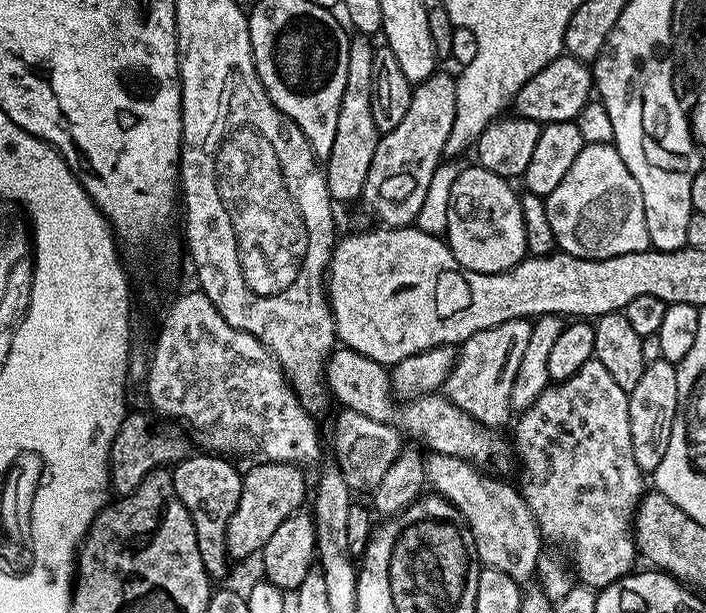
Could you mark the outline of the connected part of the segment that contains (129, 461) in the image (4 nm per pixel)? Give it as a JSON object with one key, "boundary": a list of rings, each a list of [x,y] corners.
{"boundary":[[[147,411],[125,413],[122,426],[111,444],[108,459],[109,485],[117,496],[128,496],[139,486],[145,475],[156,468],[174,466],[185,459],[188,449],[187,433],[176,424],[155,420]]]}

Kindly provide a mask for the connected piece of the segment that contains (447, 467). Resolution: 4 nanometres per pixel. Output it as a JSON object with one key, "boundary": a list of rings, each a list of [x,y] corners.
{"boundary":[[[432,454],[426,460],[426,480],[431,491],[449,500],[460,511],[472,532],[481,565],[502,570],[521,582],[531,581],[542,549],[540,528],[528,503],[513,485],[511,488],[500,481],[503,479],[483,476],[480,472],[483,471],[479,467],[450,456]]]}

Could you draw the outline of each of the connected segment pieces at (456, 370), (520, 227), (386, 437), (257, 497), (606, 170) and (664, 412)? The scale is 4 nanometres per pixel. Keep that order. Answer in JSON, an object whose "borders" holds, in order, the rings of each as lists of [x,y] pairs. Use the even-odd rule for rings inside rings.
{"borders":[[[[513,318],[495,324],[490,330],[473,332],[468,340],[459,345],[456,365],[448,376],[443,377],[443,395],[447,396],[450,402],[454,402],[458,410],[470,414],[470,418],[474,418],[489,430],[503,429],[500,427],[508,419],[513,419],[510,390],[514,390],[514,378],[518,378],[518,366],[522,363],[526,342],[530,342],[532,325],[531,319]]],[[[467,166],[454,182],[446,243],[463,268],[481,274],[503,274],[525,259],[528,247],[520,196],[508,184],[505,177],[479,166]]],[[[344,410],[339,414],[341,416],[336,420],[336,433],[332,436],[332,444],[336,447],[337,461],[335,460],[335,463],[338,465],[340,473],[346,478],[349,488],[357,493],[364,491],[367,493],[379,486],[382,478],[386,478],[386,470],[390,470],[394,458],[400,456],[402,451],[401,433],[391,423],[383,424],[357,412]]],[[[256,462],[249,472],[242,476],[242,490],[238,498],[238,506],[228,523],[226,546],[228,555],[233,561],[244,560],[263,549],[265,542],[296,512],[301,511],[304,495],[309,495],[310,484],[304,481],[305,469],[298,464],[282,462]]],[[[585,144],[578,158],[574,158],[574,166],[566,170],[566,178],[562,178],[552,193],[544,197],[544,205],[559,251],[581,256],[584,260],[609,260],[618,254],[649,251],[642,190],[638,190],[634,174],[626,170],[626,162],[622,162],[618,150],[612,144]]],[[[663,358],[645,364],[638,386],[634,386],[634,390],[628,393],[628,405],[634,460],[646,474],[655,473],[658,462],[662,462],[662,458],[666,455],[666,446],[670,446],[670,434],[680,405],[676,364]]]]}

